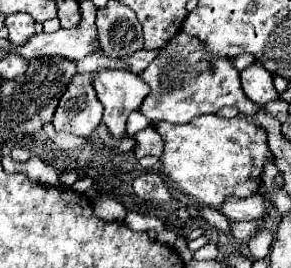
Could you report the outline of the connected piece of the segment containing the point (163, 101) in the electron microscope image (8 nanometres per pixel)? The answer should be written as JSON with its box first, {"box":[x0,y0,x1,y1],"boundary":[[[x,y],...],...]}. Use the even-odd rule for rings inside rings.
{"box":[139,32,259,124],"boundary":[[[179,32],[173,40],[169,40],[165,48],[161,48],[161,54],[139,76],[151,88],[139,112],[147,116],[151,124],[187,124],[201,114],[215,114],[223,106],[235,106],[245,116],[253,116],[259,110],[259,106],[243,94],[239,72],[233,62],[229,58],[211,56],[197,38],[185,32]]]}

